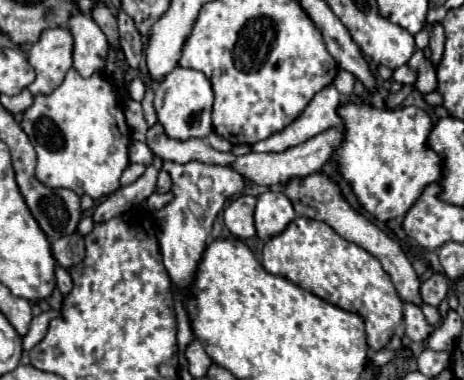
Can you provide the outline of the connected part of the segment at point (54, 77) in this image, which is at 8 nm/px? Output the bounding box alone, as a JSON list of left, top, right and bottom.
[28,27,72,95]

